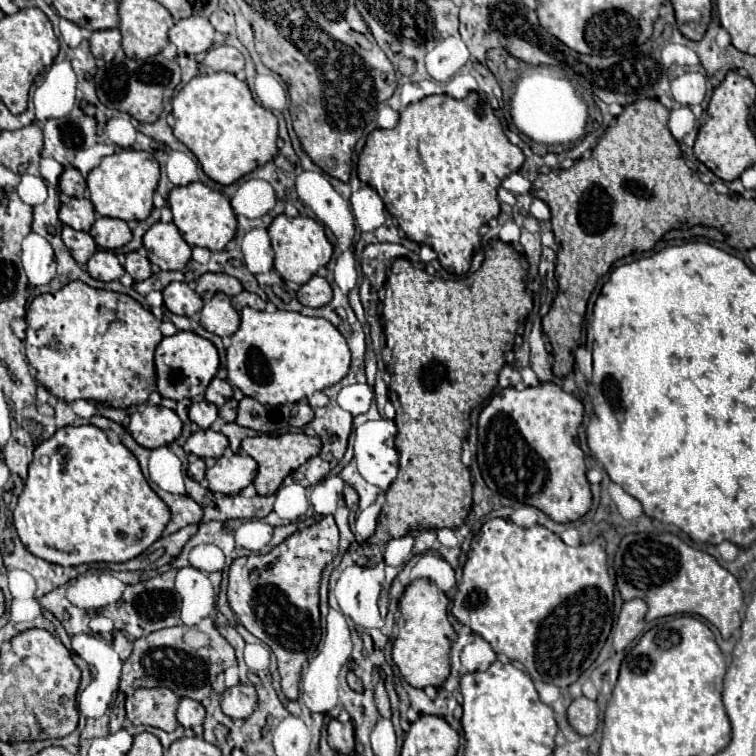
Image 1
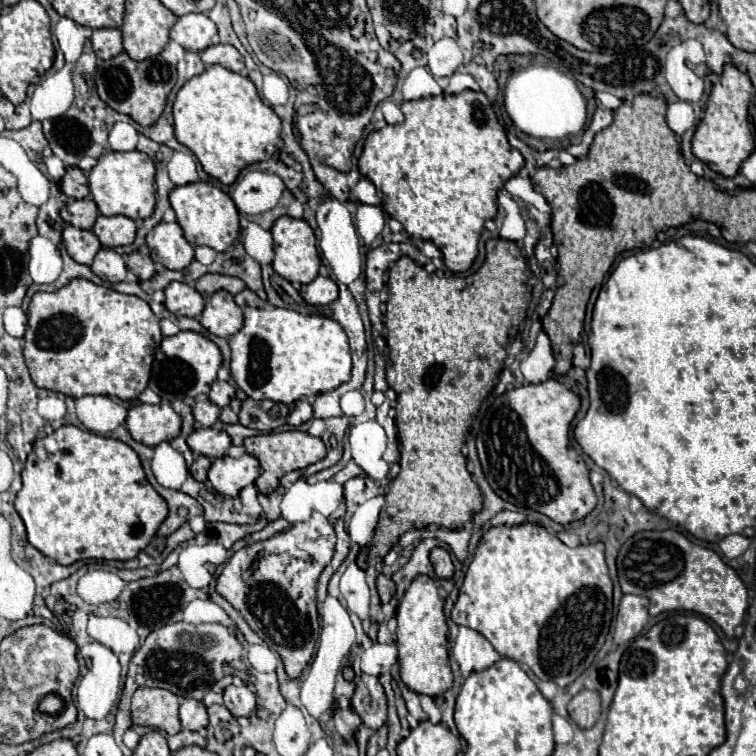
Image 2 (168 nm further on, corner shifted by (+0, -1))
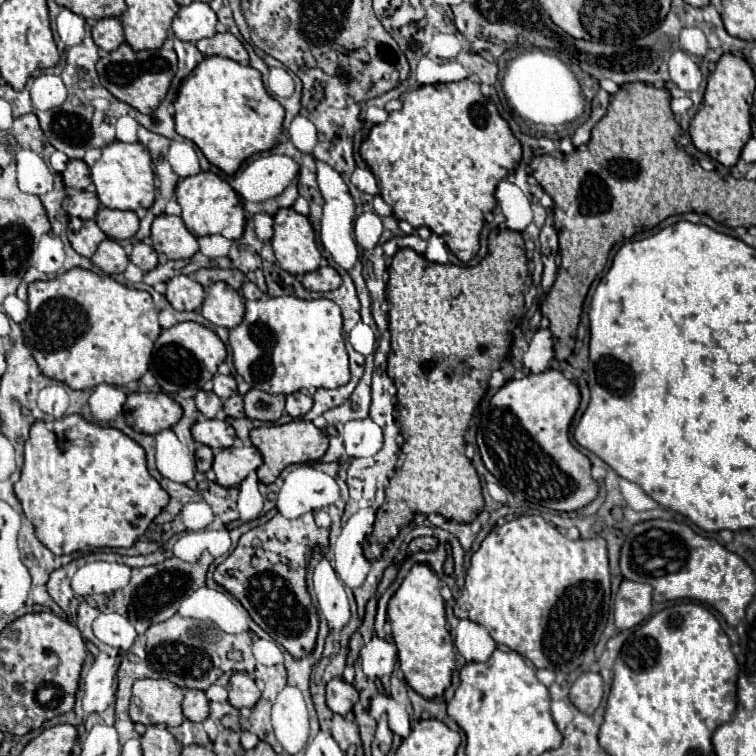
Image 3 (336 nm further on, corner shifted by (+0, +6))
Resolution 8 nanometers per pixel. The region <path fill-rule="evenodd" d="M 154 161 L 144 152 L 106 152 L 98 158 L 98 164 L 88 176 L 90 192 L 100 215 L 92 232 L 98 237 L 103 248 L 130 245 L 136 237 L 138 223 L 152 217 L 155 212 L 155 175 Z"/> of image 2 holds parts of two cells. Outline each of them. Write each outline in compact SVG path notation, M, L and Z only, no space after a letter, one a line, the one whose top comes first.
M106 152L98 158L98 164L88 176L90 192L98 211L104 216L127 216L135 222L152 217L155 212L155 175L154 161L144 152Z
M99 215L92 232L98 237L103 248L116 248L116 246L130 245L136 237L138 222L127 216Z

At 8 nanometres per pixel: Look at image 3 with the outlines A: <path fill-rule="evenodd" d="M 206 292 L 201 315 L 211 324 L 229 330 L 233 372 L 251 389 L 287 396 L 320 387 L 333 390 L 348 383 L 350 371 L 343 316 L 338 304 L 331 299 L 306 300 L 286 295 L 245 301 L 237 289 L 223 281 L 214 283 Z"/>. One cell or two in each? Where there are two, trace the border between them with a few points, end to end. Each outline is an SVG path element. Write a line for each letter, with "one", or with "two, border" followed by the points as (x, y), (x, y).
A: two, border (245, 301), (242, 320), (229, 330)

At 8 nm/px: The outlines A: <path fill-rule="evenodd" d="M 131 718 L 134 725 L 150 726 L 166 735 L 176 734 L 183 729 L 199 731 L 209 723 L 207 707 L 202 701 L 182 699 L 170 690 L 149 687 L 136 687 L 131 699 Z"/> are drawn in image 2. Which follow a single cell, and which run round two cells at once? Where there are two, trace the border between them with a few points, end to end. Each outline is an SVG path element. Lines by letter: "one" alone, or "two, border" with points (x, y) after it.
A: two, border (182, 699), (178, 704), (178, 718), (182, 729)

